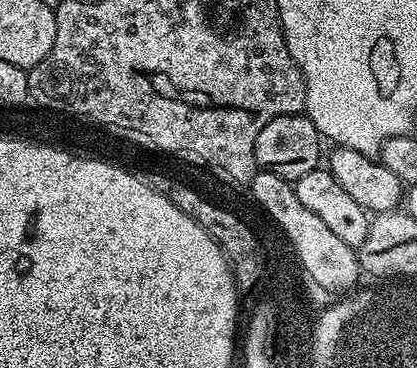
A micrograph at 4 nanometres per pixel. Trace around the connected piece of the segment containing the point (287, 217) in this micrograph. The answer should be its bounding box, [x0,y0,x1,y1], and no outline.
[248,169,360,286]

